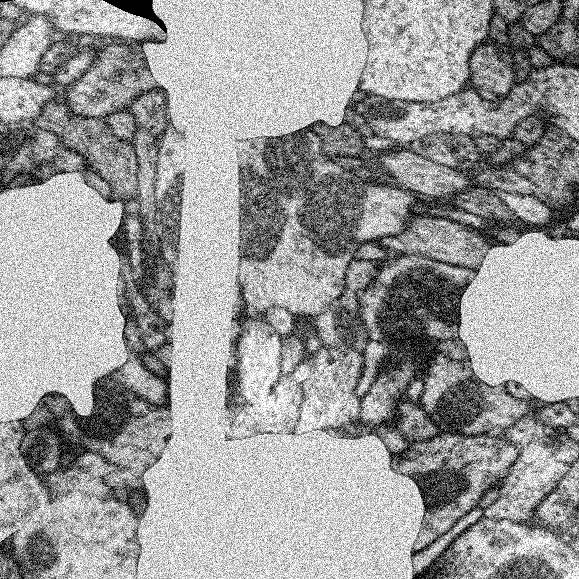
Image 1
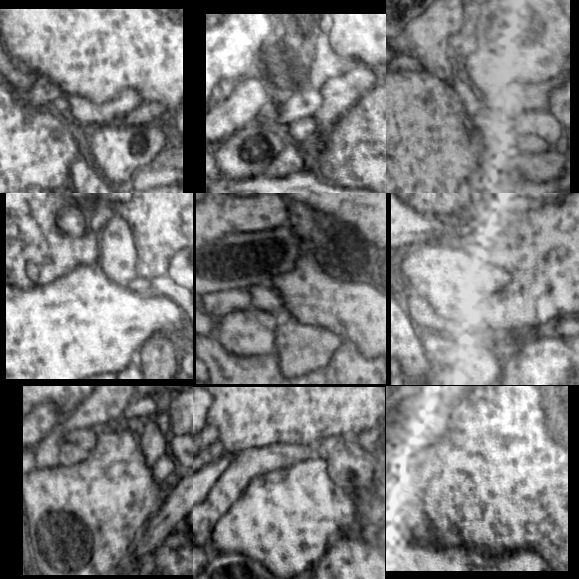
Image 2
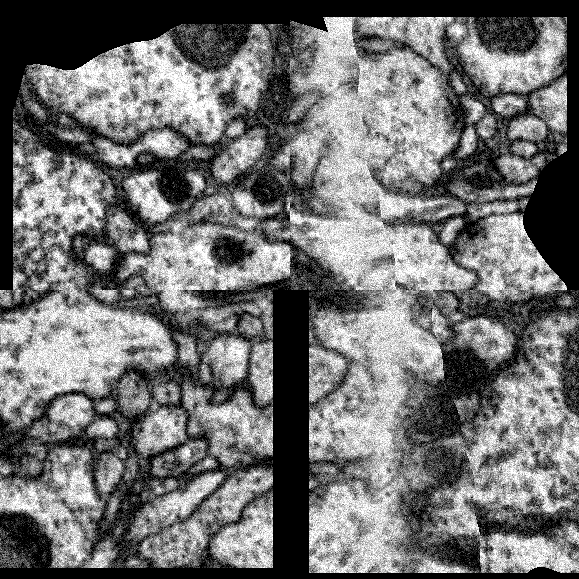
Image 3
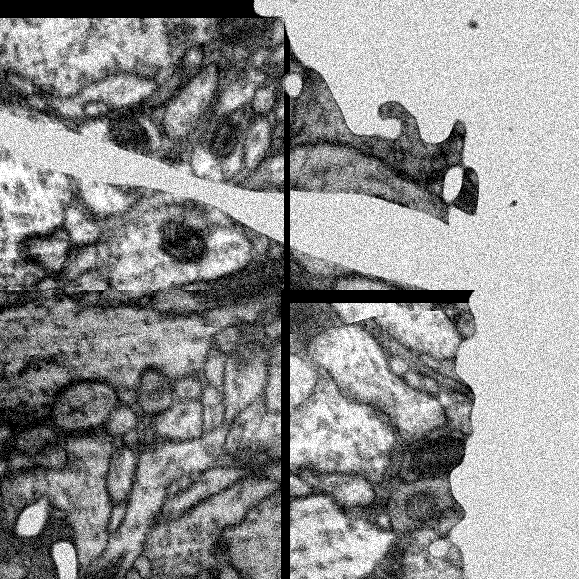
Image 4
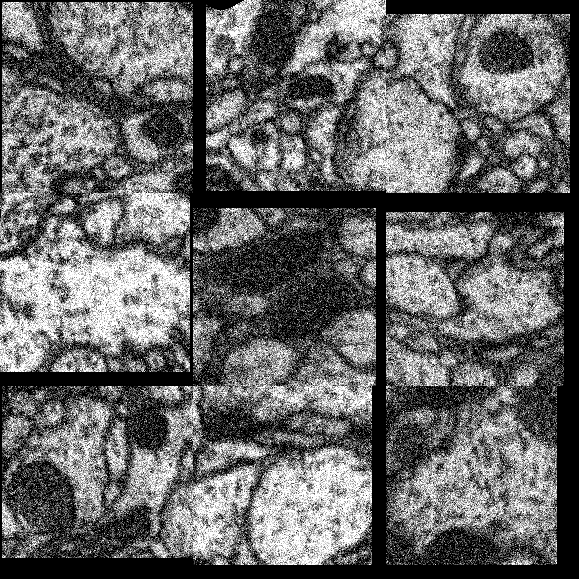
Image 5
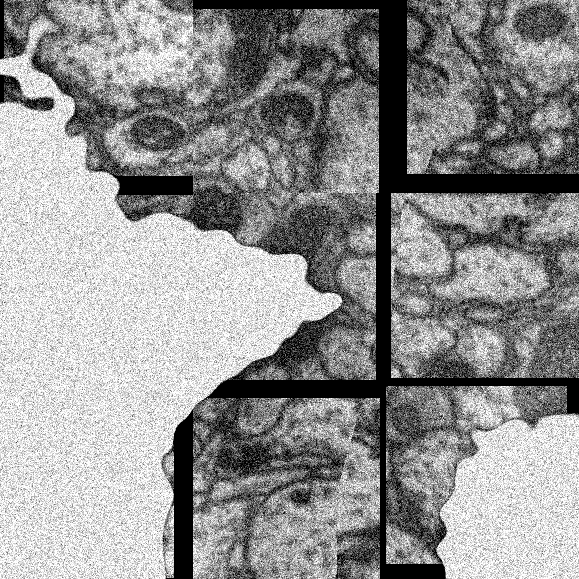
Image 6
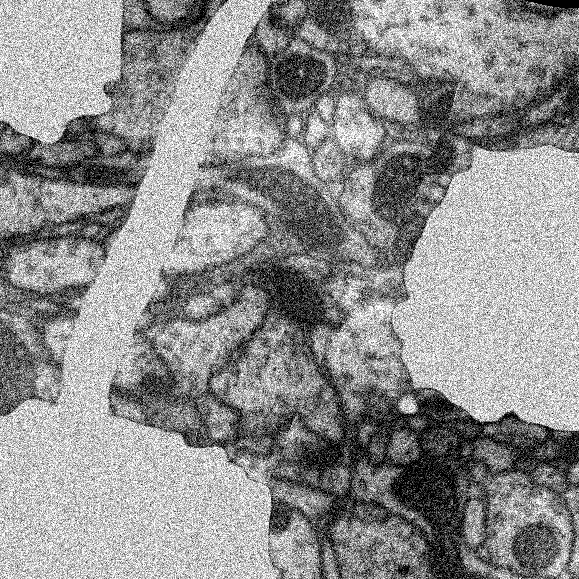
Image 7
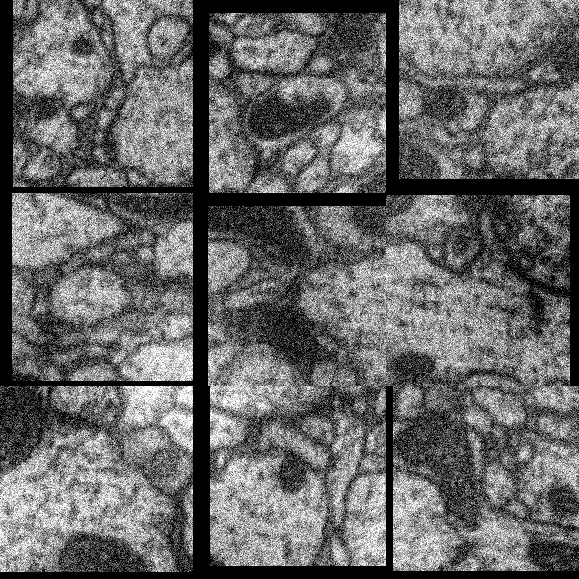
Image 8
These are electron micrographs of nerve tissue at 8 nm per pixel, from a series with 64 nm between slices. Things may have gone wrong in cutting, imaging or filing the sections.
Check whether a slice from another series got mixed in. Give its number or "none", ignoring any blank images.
1

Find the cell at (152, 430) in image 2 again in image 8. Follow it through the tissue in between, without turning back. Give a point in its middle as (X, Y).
(499, 485)

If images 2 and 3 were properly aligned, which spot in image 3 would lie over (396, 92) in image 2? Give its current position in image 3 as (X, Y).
(384, 73)

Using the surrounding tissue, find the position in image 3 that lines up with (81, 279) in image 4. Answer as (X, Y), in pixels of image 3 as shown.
(125, 288)

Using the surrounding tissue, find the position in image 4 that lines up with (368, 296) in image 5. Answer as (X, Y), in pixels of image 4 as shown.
(326, 322)

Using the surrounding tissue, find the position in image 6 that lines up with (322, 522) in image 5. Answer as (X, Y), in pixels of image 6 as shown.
(330, 537)

